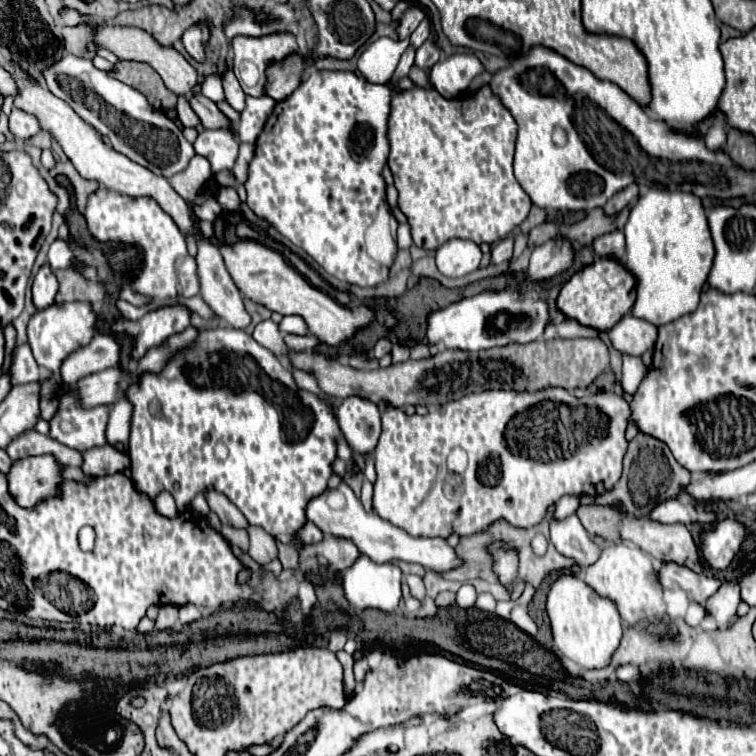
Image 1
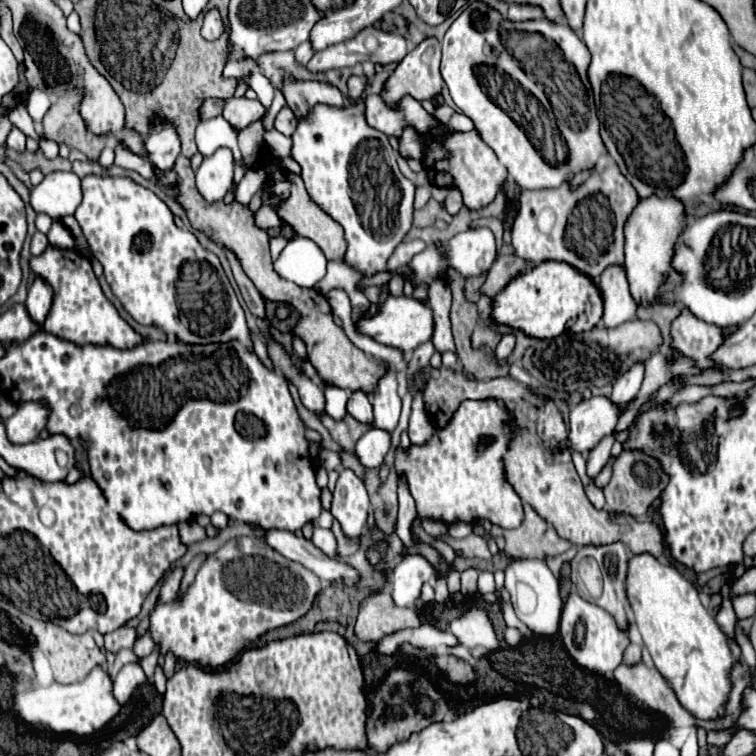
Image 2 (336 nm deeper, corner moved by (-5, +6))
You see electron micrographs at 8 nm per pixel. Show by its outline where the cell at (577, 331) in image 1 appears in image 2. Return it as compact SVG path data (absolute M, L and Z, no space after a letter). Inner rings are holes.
M638 361L636 365L632 365L632 369L628 369L624 375L620 375L616 381L614 381L614 391L610 395L610 399L620 405L622 409L638 395L640 391L640 385L642 385L642 379L644 379L644 363Z

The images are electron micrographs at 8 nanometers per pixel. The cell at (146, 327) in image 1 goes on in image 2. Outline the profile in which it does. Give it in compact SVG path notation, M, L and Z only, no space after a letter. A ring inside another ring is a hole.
M48 247L40 257L30 259L30 267L54 289L52 309L42 325L44 331L60 339L72 341L76 345L100 345L100 347L110 345L116 349L132 349L134 345L146 341L118 315L116 307L102 293L102 287L92 271L90 261L78 255L78 251Z

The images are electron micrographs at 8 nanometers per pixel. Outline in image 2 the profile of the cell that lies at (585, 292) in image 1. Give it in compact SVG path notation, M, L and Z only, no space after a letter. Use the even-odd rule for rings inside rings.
M544 261L536 265L534 269L518 275L514 281L506 285L506 289L494 297L494 321L510 325L514 329L522 329L530 337L538 339L552 339L566 331L570 333L582 333L600 323L604 315L604 299L600 297L600 287L592 277L584 277L584 273L576 273L572 265L564 265L562 261Z

